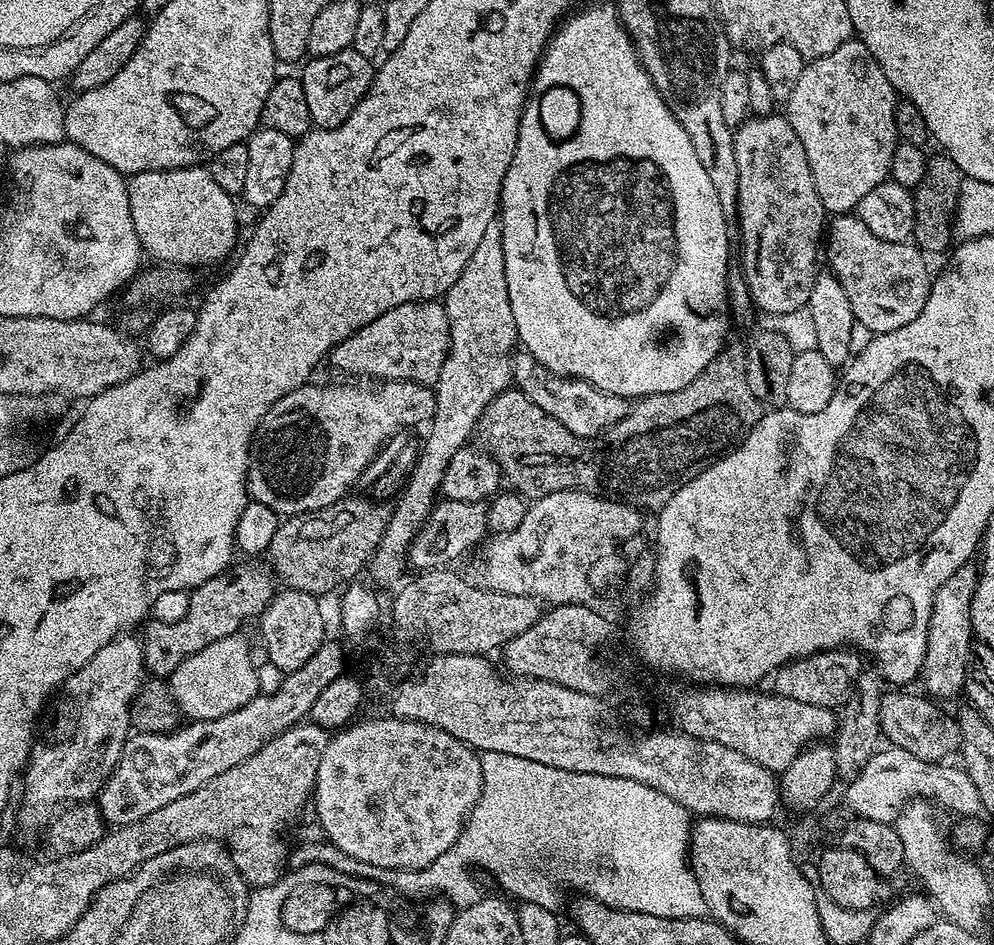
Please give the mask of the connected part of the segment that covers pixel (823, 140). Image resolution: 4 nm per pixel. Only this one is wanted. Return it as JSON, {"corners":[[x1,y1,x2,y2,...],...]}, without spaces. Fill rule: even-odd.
{"corners":[[859,38,847,40,842,46,838,46,838,50,805,63,802,75,798,78,798,83,795,84,794,91,786,101,786,108,788,108,786,109,786,115,790,126,794,126,794,134,798,134,798,142,802,142,802,150,806,150,806,162,810,162,810,174,814,174,814,190,818,190,818,198,822,202,825,213,855,213,858,202,862,202,862,198,866,198,866,194,870,194,870,190,874,190,874,186,883,184,885,180,889,179,890,162,894,158,894,150,898,143,896,123,894,122,894,110,897,103,898,97,894,86,890,86,890,78,886,78,886,74,882,74,882,66,878,66,878,62,874,62,870,50,866,50,866,46]]}

